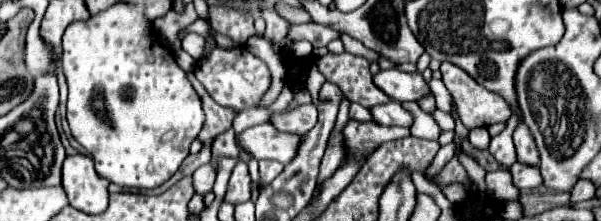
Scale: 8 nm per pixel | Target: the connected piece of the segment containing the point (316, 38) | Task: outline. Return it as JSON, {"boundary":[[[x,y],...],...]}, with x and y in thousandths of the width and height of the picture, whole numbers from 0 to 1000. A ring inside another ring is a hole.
{"boundary":[[[511,100],[511,109],[498,109],[498,118],[484,118],[481,154],[478,154],[478,181],[484,181],[484,190],[514,181],[521,199],[521,217],[541,217],[551,181],[557,181],[564,163],[567,154],[551,136],[551,127],[531,118],[524,100]]]}

